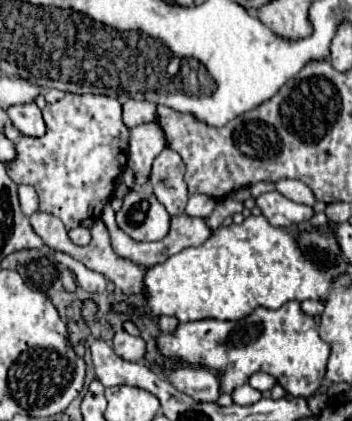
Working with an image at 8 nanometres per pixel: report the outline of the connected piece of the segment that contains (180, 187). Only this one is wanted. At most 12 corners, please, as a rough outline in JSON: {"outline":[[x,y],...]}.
{"outline":[[171,148],[153,162],[153,194],[171,216],[189,200],[185,164]]}

